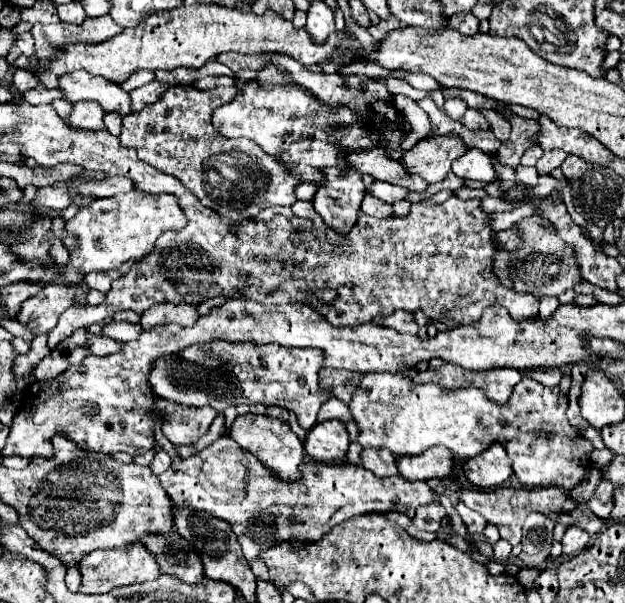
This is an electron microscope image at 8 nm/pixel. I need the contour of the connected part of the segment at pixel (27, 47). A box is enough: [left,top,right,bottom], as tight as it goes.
[17,33,35,57]

